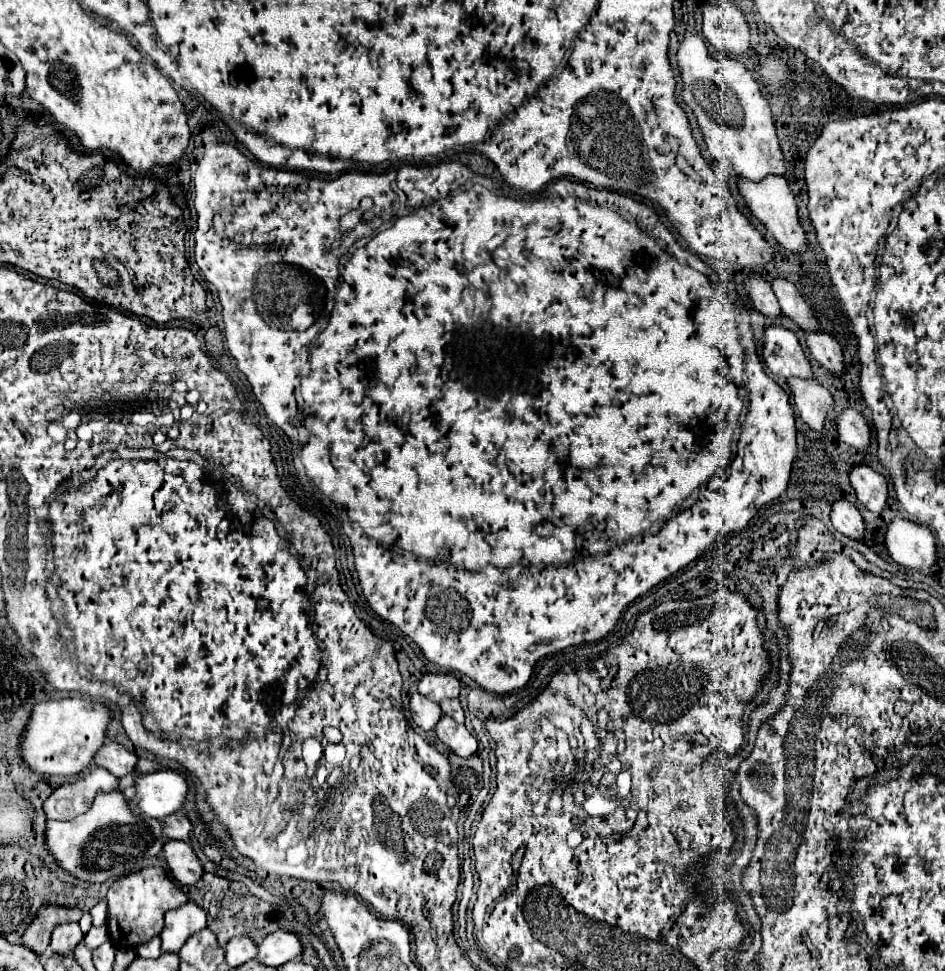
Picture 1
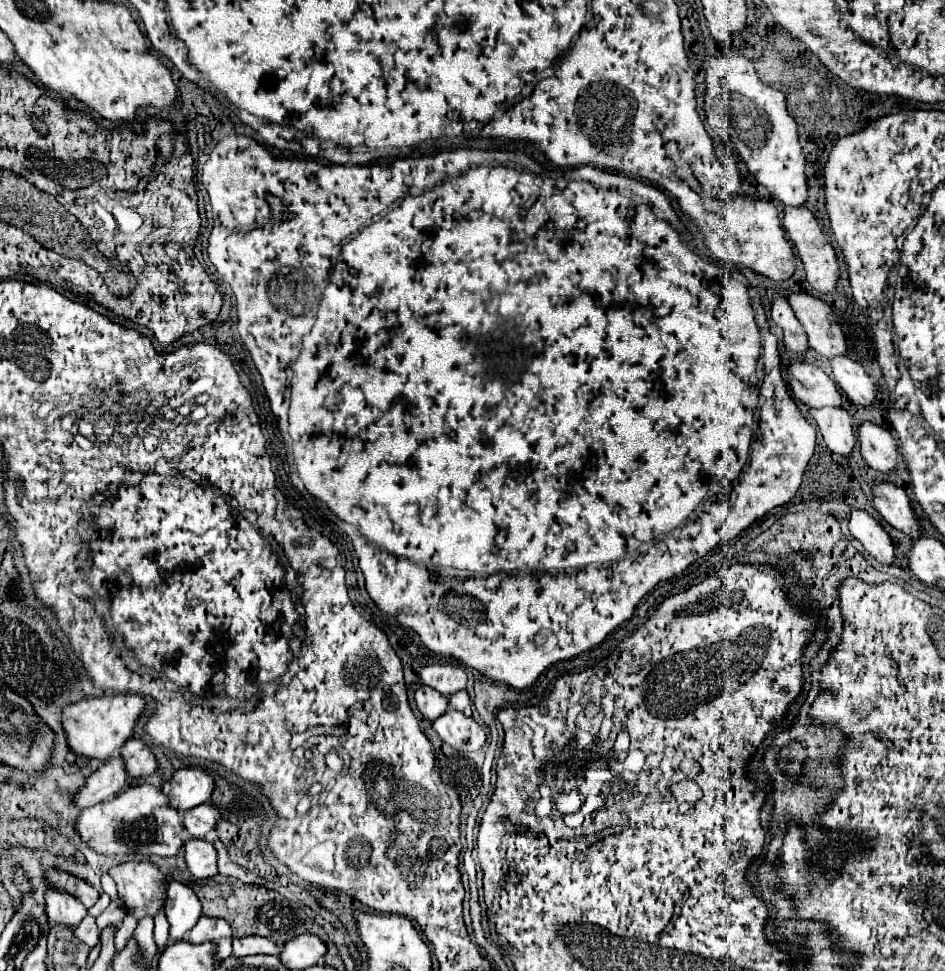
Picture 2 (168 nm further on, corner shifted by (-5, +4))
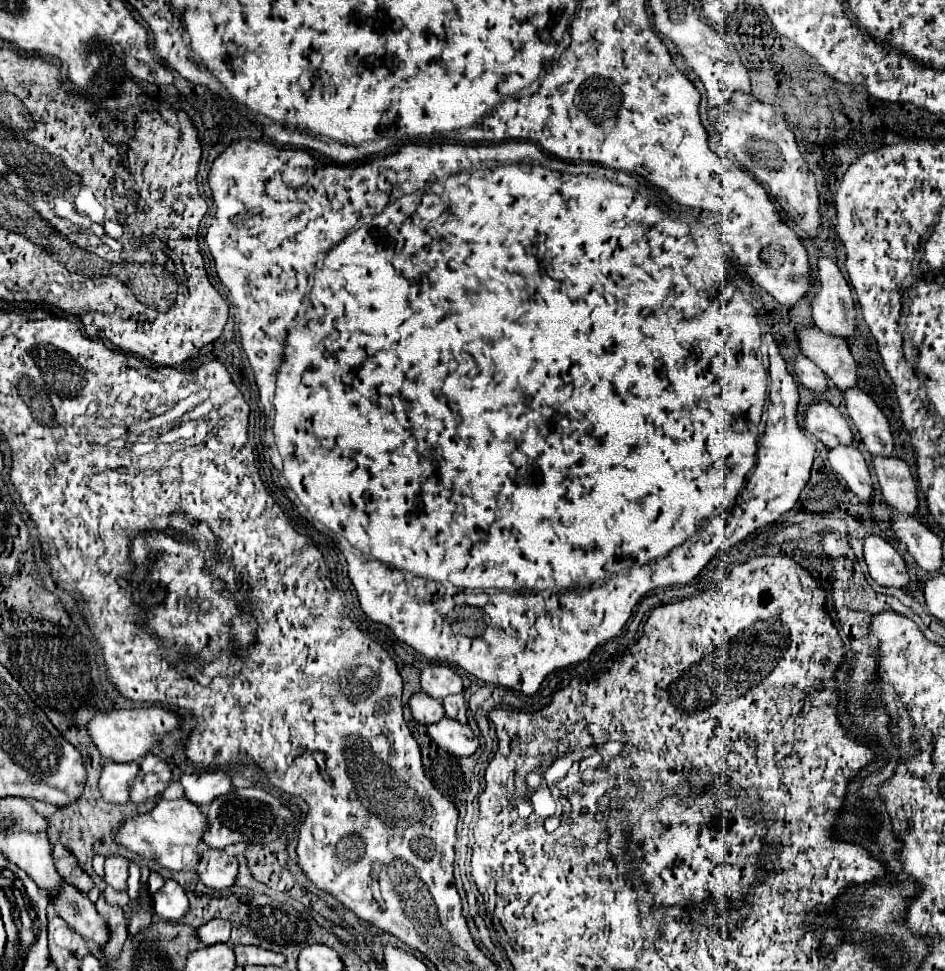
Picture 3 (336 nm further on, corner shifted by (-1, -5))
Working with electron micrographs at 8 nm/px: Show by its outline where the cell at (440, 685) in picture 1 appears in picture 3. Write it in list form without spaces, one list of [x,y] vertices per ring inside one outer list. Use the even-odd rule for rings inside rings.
[[[445,664],[427,666],[421,672],[421,686],[423,686],[423,692],[427,692],[429,696],[433,696],[437,700],[443,700],[449,694],[463,692],[461,676]]]

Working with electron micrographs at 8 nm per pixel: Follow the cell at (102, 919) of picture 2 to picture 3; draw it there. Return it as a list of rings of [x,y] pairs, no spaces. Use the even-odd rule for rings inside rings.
[[[107,886],[105,888],[105,898],[109,904],[117,904],[117,906],[127,906],[129,902],[129,896],[125,892],[119,892],[119,890],[113,890],[113,886]]]

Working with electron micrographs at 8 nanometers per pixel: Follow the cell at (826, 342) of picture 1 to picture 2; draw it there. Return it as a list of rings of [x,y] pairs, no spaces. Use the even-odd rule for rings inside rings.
[[[831,357],[833,381],[845,391],[845,395],[861,405],[871,405],[875,401],[875,385],[863,367],[851,357]]]

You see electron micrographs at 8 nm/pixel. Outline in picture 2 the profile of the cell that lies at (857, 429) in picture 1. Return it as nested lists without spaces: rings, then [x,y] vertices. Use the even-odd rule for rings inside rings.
[[[863,421],[857,433],[863,459],[879,473],[893,471],[897,465],[897,443],[893,435],[871,421]]]

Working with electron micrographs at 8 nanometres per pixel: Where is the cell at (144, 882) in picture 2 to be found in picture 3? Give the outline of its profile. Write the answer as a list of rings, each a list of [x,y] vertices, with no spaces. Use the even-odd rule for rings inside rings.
[[[107,854],[105,858],[105,882],[117,890],[127,888],[127,866],[129,860],[119,854]]]

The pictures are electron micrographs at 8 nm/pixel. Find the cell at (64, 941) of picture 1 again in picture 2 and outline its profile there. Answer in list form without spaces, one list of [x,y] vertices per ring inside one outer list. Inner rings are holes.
[[[43,889],[43,893],[45,893],[45,913],[51,925],[69,925],[75,929],[87,915],[87,909],[75,897],[55,889]]]

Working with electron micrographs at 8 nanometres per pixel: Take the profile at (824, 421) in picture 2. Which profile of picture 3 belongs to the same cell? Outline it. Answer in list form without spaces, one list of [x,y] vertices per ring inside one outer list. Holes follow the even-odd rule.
[[[841,444],[829,450],[829,462],[833,470],[845,478],[847,486],[861,502],[871,502],[875,486],[873,486],[869,464],[859,448]]]

